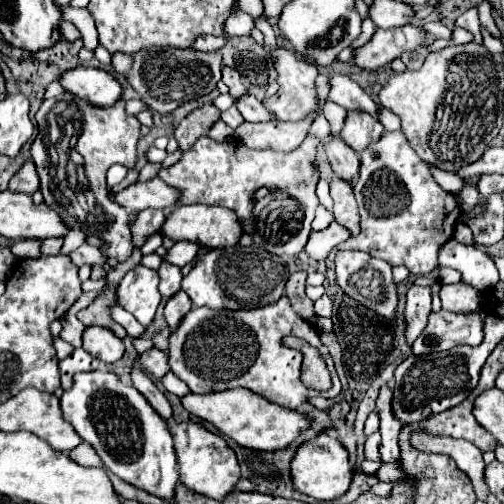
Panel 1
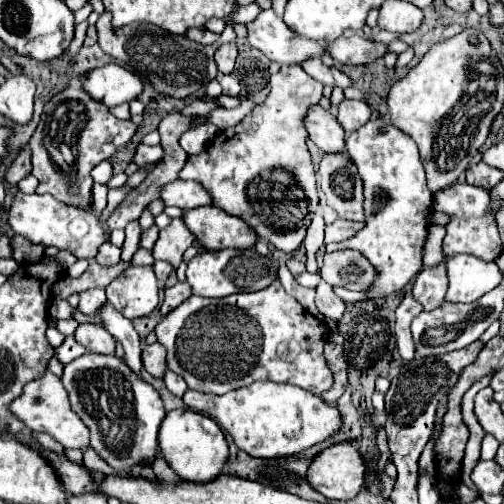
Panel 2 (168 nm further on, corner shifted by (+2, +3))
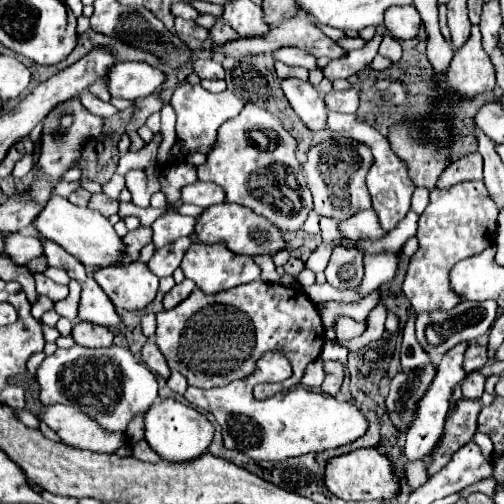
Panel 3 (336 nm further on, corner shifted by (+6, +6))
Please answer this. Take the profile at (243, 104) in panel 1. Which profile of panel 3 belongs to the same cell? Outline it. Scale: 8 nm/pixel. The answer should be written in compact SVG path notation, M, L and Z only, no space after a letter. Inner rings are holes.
M200 58L194 64L194 70L202 80L222 80L224 78L224 68L218 64L214 58Z

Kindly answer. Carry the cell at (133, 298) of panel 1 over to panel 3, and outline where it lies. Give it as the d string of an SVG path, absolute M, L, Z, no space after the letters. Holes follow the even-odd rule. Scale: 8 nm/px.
M144 262L128 266L110 266L94 272L94 280L108 294L114 306L124 310L146 308L158 292L158 278Z

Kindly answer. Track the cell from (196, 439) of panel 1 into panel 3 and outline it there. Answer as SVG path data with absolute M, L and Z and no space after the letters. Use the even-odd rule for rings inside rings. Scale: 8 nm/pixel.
M172 398L152 404L152 408L144 414L144 424L146 442L152 446L154 452L158 452L168 462L196 460L208 452L208 446L214 440L214 426L208 422L208 418L202 416L198 410Z

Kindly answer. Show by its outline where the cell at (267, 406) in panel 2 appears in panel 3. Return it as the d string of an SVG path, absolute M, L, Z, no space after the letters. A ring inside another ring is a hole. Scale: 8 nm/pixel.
M267 352L256 363L256 372L248 378L234 380L224 388L188 388L184 398L202 410L208 410L222 428L224 446L228 450L238 450L252 460L286 460L292 456L302 456L308 452L322 452L328 448L338 448L354 442L368 428L362 412L350 404L340 402L330 394L320 390L292 388L280 392L268 400L256 400L252 396L254 386L260 383L276 383L289 378L292 367L283 354Z

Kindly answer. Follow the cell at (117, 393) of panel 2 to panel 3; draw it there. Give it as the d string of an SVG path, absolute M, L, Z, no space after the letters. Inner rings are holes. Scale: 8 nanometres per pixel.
M76 344L68 350L58 348L52 356L46 356L38 368L36 380L40 384L40 400L44 404L58 402L80 408L106 432L126 432L130 420L144 414L158 398L156 376L138 362L126 346L84 348Z

